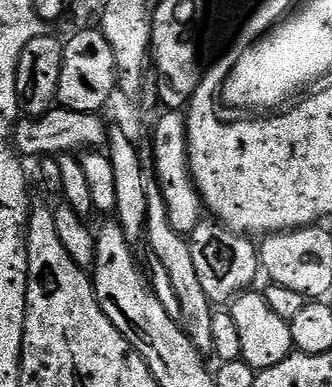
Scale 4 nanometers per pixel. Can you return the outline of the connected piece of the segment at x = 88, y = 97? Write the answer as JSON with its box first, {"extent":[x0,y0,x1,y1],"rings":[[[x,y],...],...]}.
{"extent":[57,28,117,114],"rings":[[[100,28],[81,29],[65,41],[63,72],[59,74],[57,99],[60,108],[84,113],[100,114],[101,108],[112,99],[117,89],[117,64],[111,43],[101,34]]]}

